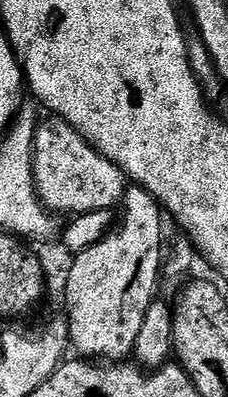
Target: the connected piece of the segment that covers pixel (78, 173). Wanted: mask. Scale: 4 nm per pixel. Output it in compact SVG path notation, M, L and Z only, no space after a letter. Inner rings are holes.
M51 117L38 126L33 151L33 175L36 177L37 195L46 208L57 215L83 215L97 210L114 210L121 204L128 188L127 177L109 158L103 157L81 134L62 119Z

